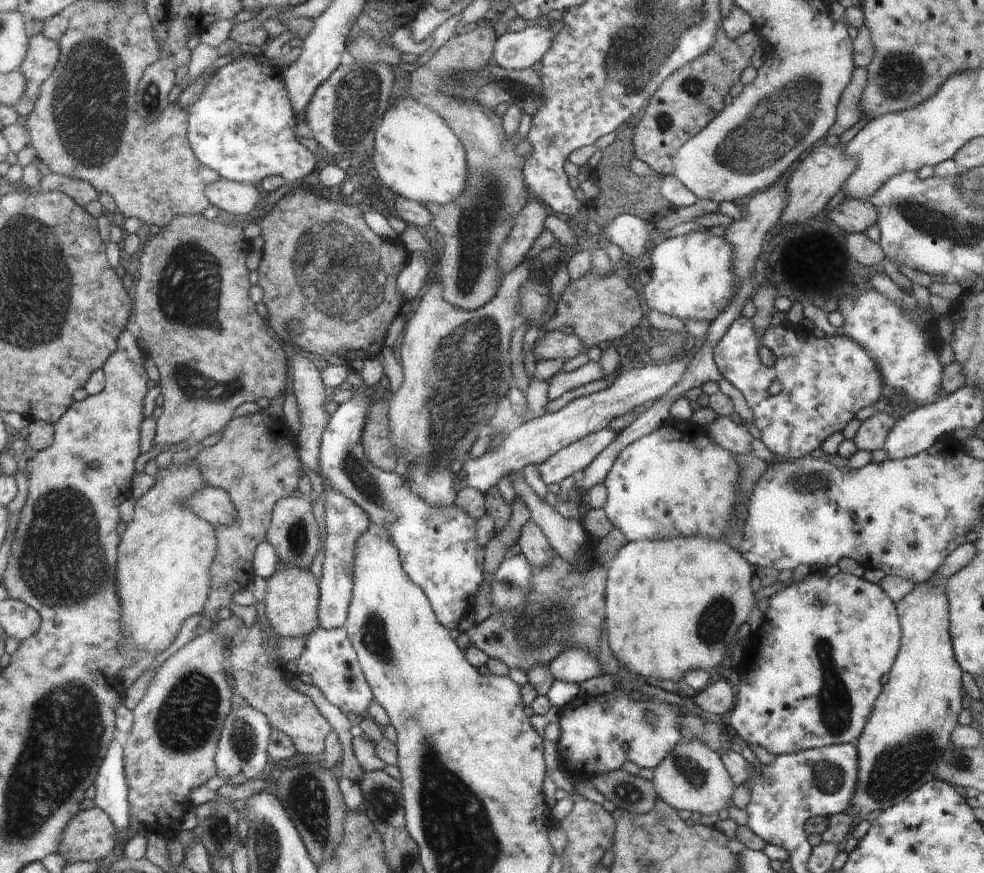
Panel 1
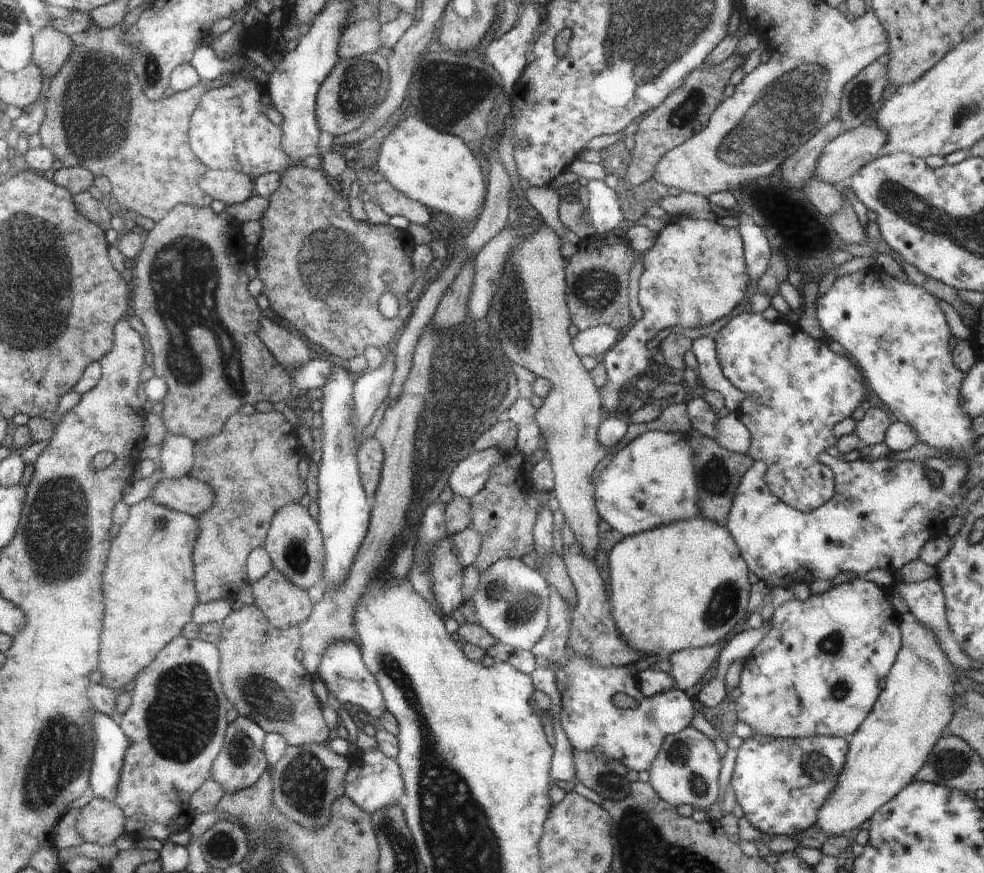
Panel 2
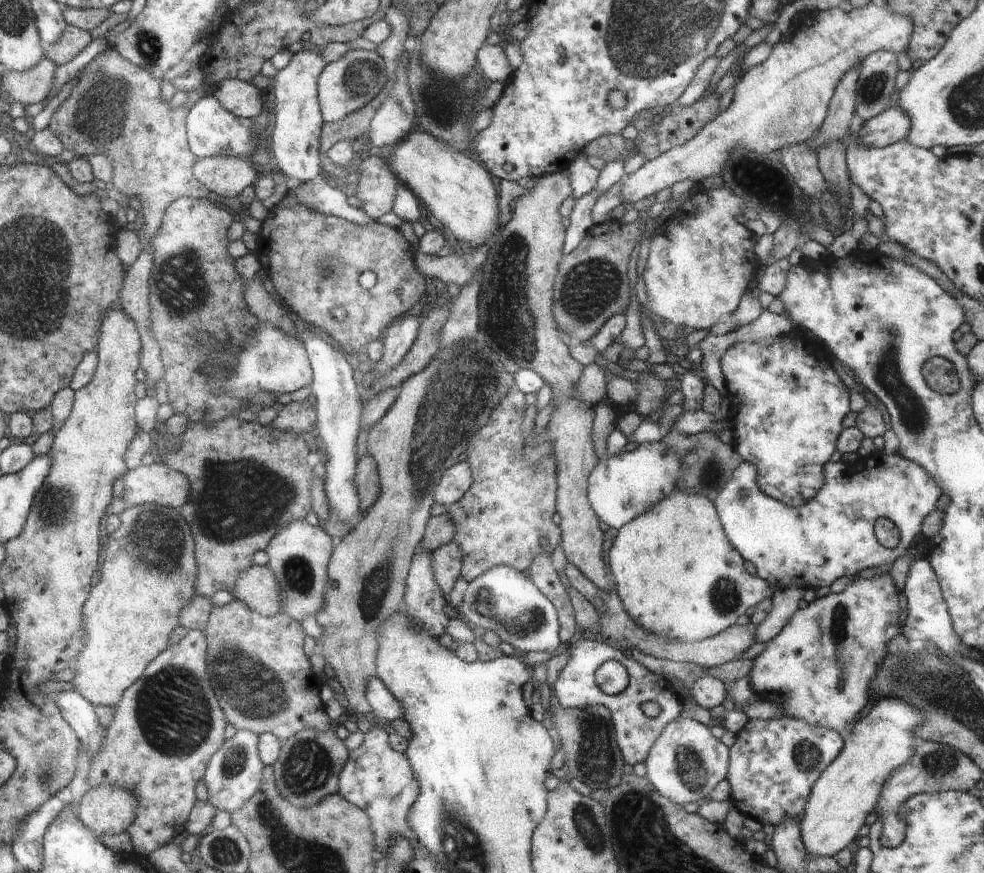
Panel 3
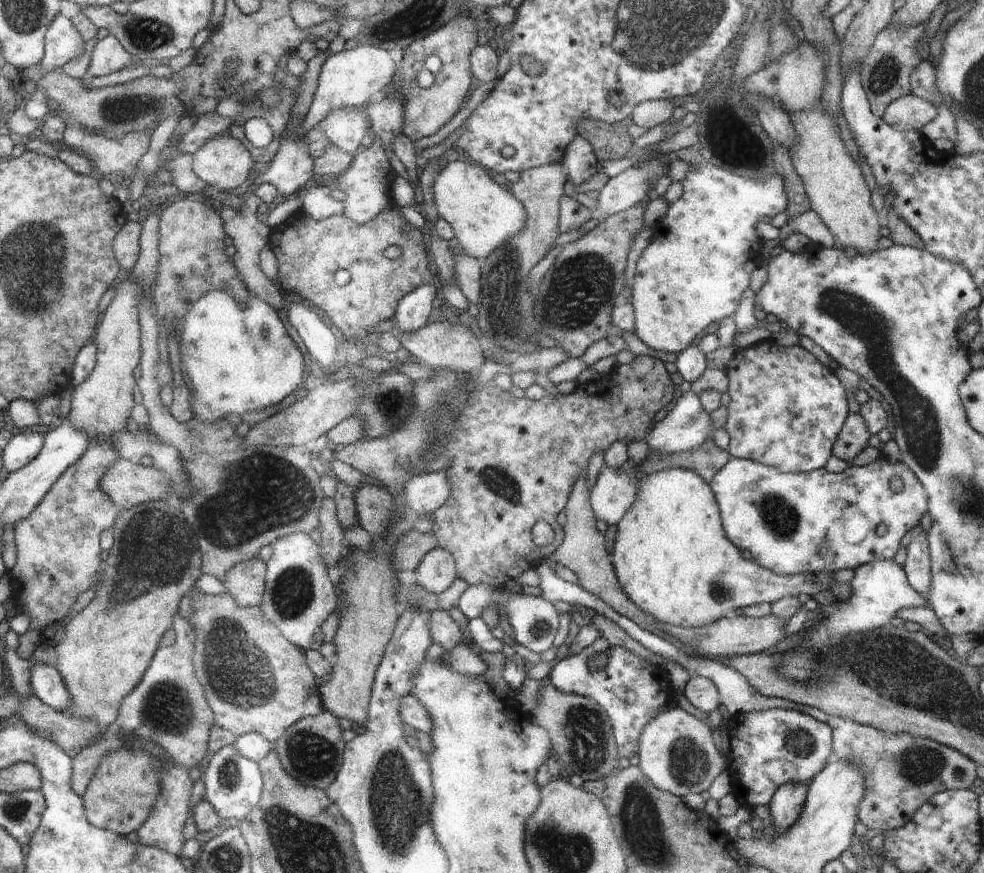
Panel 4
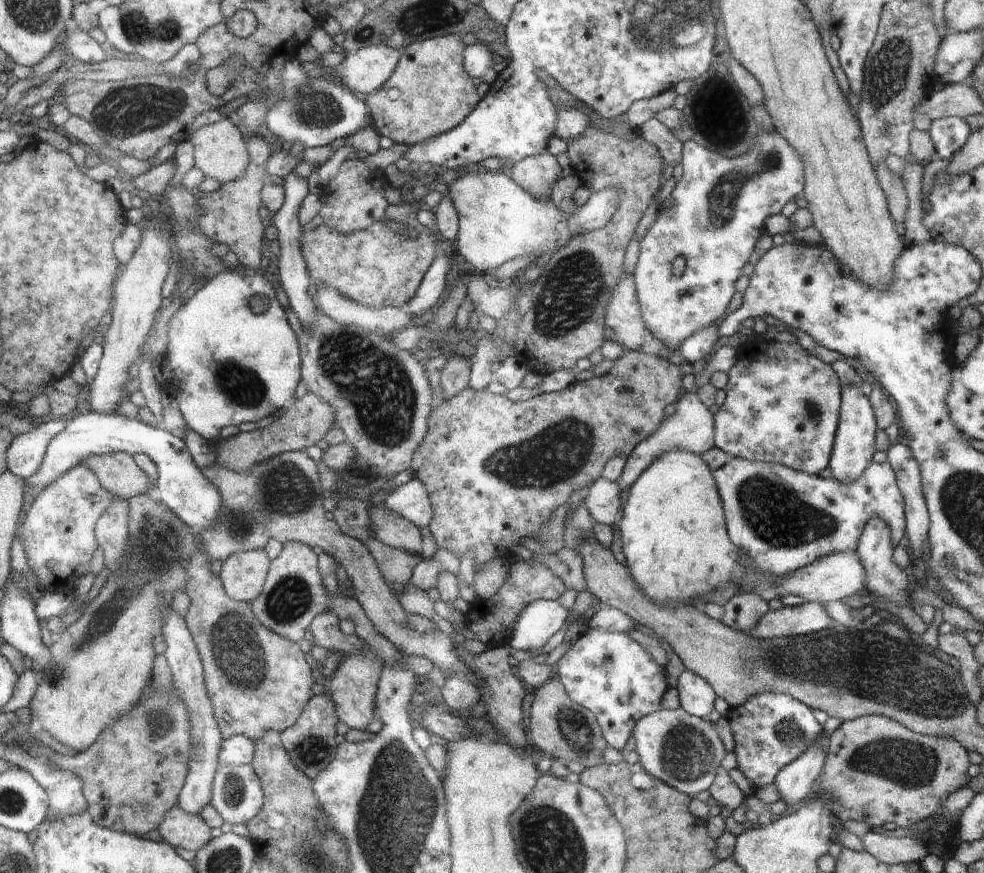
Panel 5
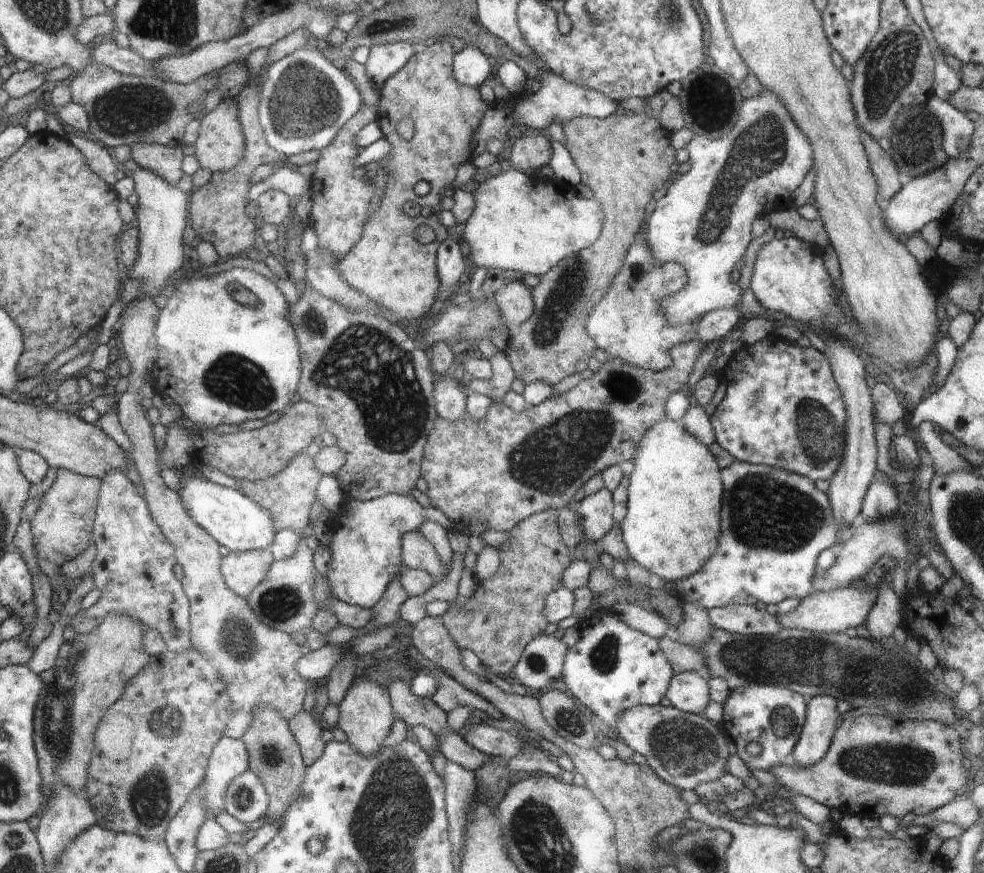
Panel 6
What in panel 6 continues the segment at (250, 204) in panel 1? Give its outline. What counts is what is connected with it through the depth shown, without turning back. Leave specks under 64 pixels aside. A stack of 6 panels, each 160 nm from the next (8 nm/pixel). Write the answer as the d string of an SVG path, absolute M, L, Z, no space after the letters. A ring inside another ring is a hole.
M235 97L222 99L214 110L201 117L194 150L201 168L210 172L227 173L239 166L246 152L246 136L244 136L239 105Z

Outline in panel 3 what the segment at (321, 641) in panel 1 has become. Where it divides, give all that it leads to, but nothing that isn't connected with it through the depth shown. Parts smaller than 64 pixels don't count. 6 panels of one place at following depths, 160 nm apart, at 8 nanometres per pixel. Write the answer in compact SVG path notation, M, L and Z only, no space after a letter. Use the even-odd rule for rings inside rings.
M378 677L367 680L366 697L371 710L380 722L390 725L392 721L404 719L403 708L391 690Z

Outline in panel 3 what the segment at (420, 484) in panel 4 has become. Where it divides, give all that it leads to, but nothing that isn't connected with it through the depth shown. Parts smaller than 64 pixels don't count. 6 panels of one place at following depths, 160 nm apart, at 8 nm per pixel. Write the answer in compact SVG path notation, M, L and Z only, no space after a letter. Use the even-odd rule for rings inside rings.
M466 461L452 465L432 491L435 503L444 504L449 508L463 498L466 492L472 488L472 484L473 472Z

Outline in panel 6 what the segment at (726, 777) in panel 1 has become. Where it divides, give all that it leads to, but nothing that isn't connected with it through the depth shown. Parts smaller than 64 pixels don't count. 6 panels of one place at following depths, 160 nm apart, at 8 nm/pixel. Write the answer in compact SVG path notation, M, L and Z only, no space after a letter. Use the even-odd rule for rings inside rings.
M662 705L632 707L620 714L615 725L615 732L618 738L623 738L634 752L640 752L646 758L646 764L653 768L662 780L678 789L691 791L700 784L716 781L724 776L724 766L726 766L726 758L728 758L726 738L714 724L710 724L710 719L704 718L704 714L687 713L672 705L669 707Z

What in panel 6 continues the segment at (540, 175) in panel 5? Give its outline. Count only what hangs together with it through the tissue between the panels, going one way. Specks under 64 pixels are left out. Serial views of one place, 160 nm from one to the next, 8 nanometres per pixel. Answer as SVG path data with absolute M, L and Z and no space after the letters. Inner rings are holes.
M544 134L538 136L522 136L514 140L513 150L510 150L511 165L521 173L539 170L549 164L552 158L550 142Z

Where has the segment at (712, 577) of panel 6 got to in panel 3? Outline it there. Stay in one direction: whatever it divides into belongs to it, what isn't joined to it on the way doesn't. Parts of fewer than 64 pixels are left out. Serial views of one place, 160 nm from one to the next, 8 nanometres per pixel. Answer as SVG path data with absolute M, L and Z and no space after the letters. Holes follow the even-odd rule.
M898 452L885 457L879 453L870 454L850 464L828 462L824 470L825 483L819 494L802 506L792 507L764 493L758 483L758 466L743 460L713 500L720 520L724 520L724 532L732 536L733 547L744 560L748 560L755 574L771 585L774 592L796 586L804 590L830 586L841 576L857 576L860 570L892 564L912 546L914 538L918 538L924 518L936 509L936 502L943 494L941 486L925 468ZM880 516L890 518L899 528L900 541L894 549L880 545L874 535L874 523Z

